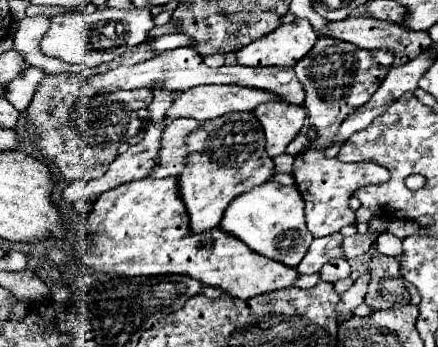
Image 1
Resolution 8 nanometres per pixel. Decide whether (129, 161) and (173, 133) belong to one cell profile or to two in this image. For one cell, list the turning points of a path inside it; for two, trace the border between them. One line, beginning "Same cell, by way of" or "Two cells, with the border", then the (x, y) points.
Two cells, with the border (148, 178), (148, 174), (151, 172), (152, 166), (156, 163), (157, 152), (160, 149), (160, 134), (162, 134), (162, 128)

